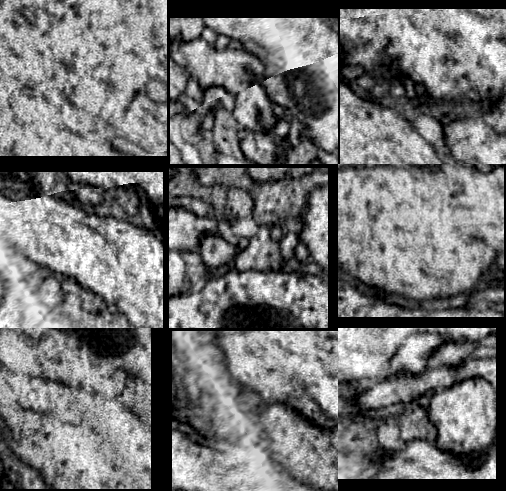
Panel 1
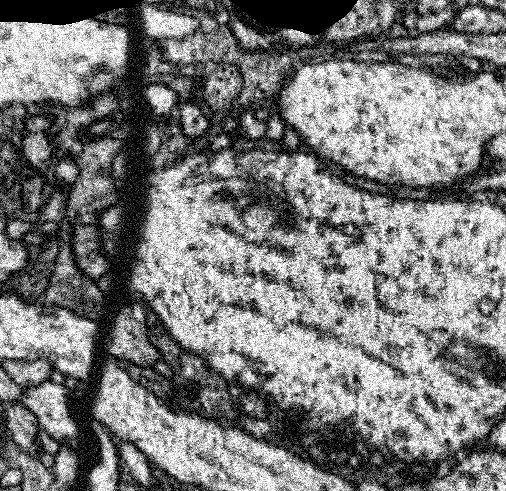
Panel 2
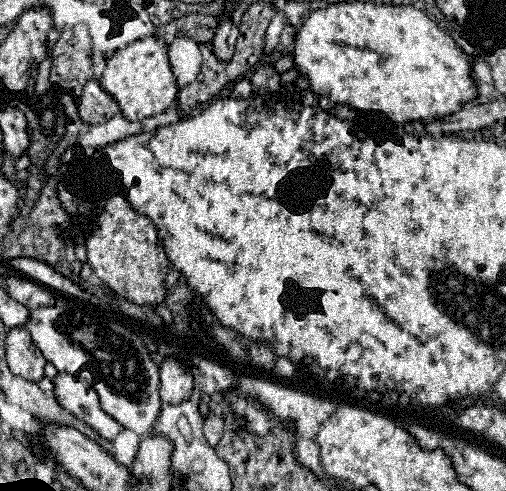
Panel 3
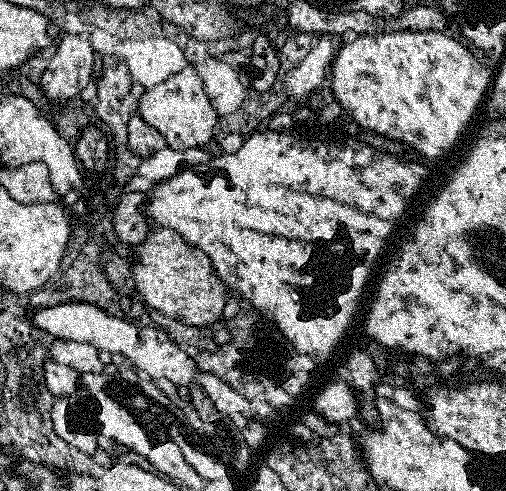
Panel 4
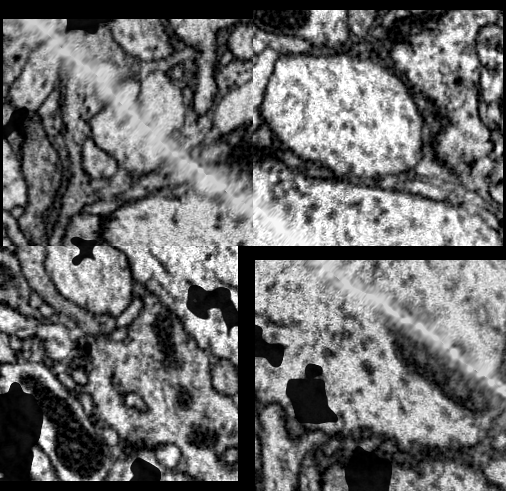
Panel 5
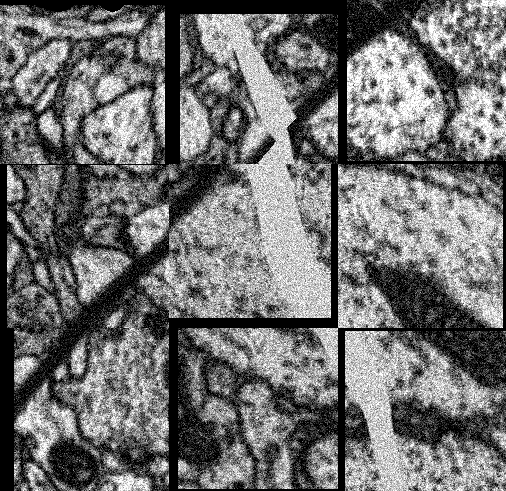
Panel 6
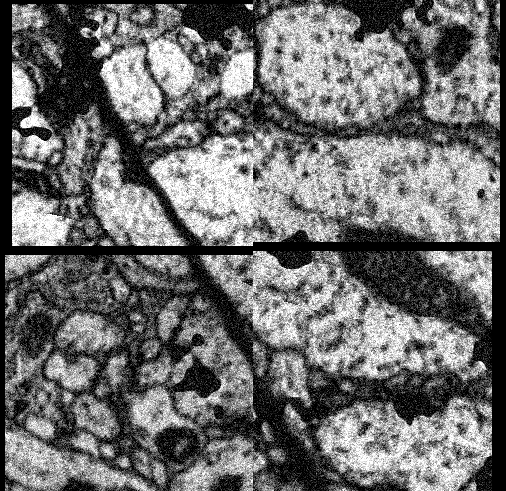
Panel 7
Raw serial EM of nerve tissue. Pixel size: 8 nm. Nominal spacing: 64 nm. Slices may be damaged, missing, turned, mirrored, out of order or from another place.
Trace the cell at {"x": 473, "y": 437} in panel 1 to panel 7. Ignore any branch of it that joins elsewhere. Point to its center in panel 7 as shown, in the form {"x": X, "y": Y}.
{"x": 121, "y": 88}

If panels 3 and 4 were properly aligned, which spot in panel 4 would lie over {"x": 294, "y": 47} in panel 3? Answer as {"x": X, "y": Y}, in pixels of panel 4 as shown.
{"x": 336, "y": 79}

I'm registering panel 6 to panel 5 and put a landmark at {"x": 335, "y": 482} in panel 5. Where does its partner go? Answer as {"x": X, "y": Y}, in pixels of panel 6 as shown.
{"x": 332, "y": 462}

